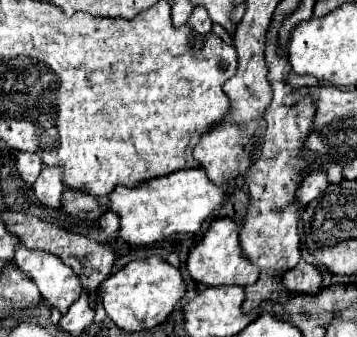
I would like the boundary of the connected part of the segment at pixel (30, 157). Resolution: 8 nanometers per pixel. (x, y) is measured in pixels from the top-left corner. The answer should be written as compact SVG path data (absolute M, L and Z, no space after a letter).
M29 151L17 153L17 169L19 169L21 179L25 183L33 185L41 173L41 167L43 167L43 163L41 163L41 157L37 153L29 153Z

